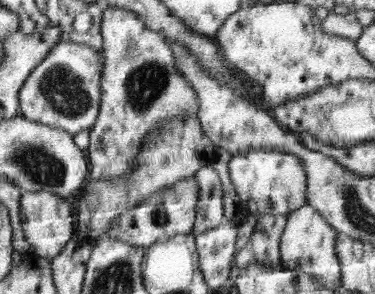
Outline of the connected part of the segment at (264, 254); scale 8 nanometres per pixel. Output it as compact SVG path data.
M258 216L258 224L248 244L237 251L238 266L244 269L252 262L274 268L281 264L281 238L287 225L288 216Z

